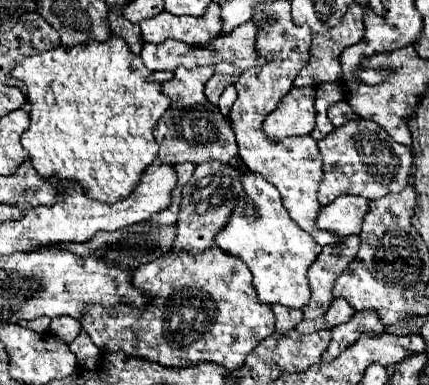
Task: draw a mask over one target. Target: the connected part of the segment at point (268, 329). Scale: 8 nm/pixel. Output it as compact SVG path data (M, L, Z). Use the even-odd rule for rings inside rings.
M217 161L201 163L195 167L187 185L181 191L179 219L175 223L175 241L169 253L157 257L151 263L139 265L133 273L133 287L147 295L151 301L143 307L135 305L117 305L113 309L97 309L97 305L85 305L81 317L83 331L91 341L101 349L101 353L123 351L133 357L155 361L163 367L189 367L197 363L217 363L225 369L239 369L245 363L245 357L275 331L275 317L269 305L255 301L255 289L251 285L251 271L243 261L223 253L215 247L213 237L227 223L235 197L241 195L241 185L237 181L237 169L231 165L219 165Z

